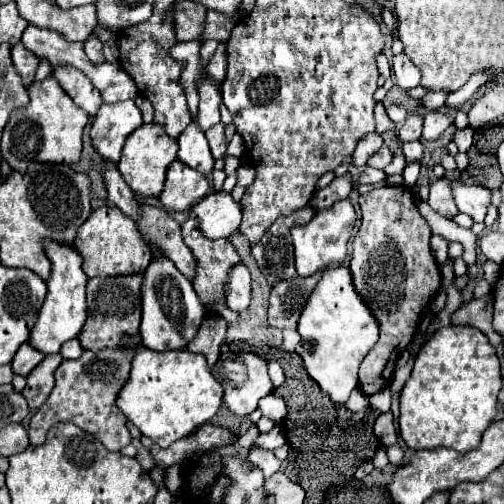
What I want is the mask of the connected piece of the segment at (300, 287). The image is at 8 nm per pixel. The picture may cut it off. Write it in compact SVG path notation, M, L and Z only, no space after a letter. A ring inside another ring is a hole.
M322 270L312 276L278 282L270 294L270 308L268 308L268 322L276 328L296 328L302 308L306 306L308 296L316 288L318 280L322 278Z

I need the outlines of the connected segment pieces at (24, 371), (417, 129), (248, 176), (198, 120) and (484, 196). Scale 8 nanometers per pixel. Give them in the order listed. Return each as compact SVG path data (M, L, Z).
M26 342L26 346L20 346L18 354L14 356L12 360L12 368L16 374L22 374L22 376L28 376L40 362L44 360L42 352L36 350L32 344Z
M412 114L406 118L404 126L398 130L398 138L402 142L410 142L410 140L420 140L420 134L422 134L422 122L424 118L420 114Z
M241 166L237 170L237 185L248 187L255 180L255 170L250 166Z
M204 82L204 86L200 86L200 104L198 104L198 114L194 118L194 124L200 130L206 132L208 128L220 122L220 102L222 98L218 96L218 90L208 82Z
M460 180L450 182L450 190L454 202L460 212L466 212L474 218L474 222L482 222L486 216L486 208L490 204L490 192L482 186L468 186Z

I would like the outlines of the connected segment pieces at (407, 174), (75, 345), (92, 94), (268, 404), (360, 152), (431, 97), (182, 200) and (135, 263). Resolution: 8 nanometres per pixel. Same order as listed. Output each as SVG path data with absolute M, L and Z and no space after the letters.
M412 162L406 166L403 174L404 185L406 187L411 187L416 184L416 181L420 173L420 168L421 168L420 162Z
M74 338L74 340L70 340L70 342L66 342L66 344L62 346L60 354L62 354L64 360L66 360L66 358L78 358L78 356L82 354L82 346L80 346L80 342Z
M60 64L52 68L52 76L58 80L62 90L88 114L96 114L98 106L102 106L98 90L90 84L90 80L76 68L68 64Z
M270 394L268 398L264 398L264 400L260 400L258 410L260 410L264 416L268 416L270 420L274 420L274 422L282 422L282 420L286 418L284 400L278 398L278 396L272 396L272 394Z
M378 132L366 134L366 136L358 142L358 146L356 146L354 154L352 154L354 166L358 166L358 168L366 166L366 162L370 160L370 156L372 156L376 150L380 150L382 144L384 144L384 138L382 138Z
M438 90L438 92L428 92L424 98L422 98L422 104L426 106L426 108L430 108L430 110L438 110L438 108L442 108L444 104L446 104L446 100L448 100L448 96L450 96L450 92L448 90Z
M180 160L172 162L166 172L164 190L158 196L166 210L188 210L194 202L208 194L208 178L198 174Z
M102 206L94 210L90 218L80 226L74 238L74 246L84 258L84 272L88 274L88 278L144 274L146 266L152 260L152 254L142 242L136 222L130 216L122 214L116 206Z

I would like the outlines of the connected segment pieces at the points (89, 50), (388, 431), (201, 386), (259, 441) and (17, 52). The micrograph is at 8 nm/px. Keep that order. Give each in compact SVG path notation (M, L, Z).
M94 34L88 38L88 42L84 44L84 52L86 56L94 62L94 64L102 64L104 62L104 54L102 54L102 42L100 38Z
M384 412L384 414L380 414L376 418L374 432L376 432L376 436L378 436L378 440L382 444L386 444L386 446L396 444L398 431L394 428L394 416L392 416L392 412Z
M140 346L132 360L130 382L120 390L116 404L144 436L160 448L168 448L208 422L218 412L222 396L224 390L212 376L202 354L188 350L154 352Z
M276 424L276 426L274 426L274 430L272 430L270 434L260 434L260 436L258 436L258 438L256 438L256 442L250 446L250 450L252 450L252 448L274 450L274 448L278 448L278 446L282 446L282 444L286 444L286 436L284 436L282 426L280 426L280 424Z
M20 42L12 48L12 62L16 72L22 76L22 84L28 86L34 82L34 74L36 74L36 66L38 66L38 56L32 54L30 50L26 50Z

